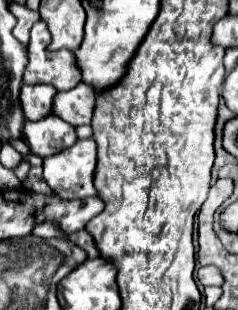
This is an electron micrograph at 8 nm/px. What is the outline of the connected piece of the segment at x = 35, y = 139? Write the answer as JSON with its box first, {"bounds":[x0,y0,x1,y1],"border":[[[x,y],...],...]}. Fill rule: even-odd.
{"bounds":[25,114,77,158],"border":[[[55,114],[45,116],[43,120],[25,124],[25,140],[31,146],[31,152],[47,158],[51,154],[59,154],[63,148],[69,148],[77,142],[75,126],[67,124]]]}

